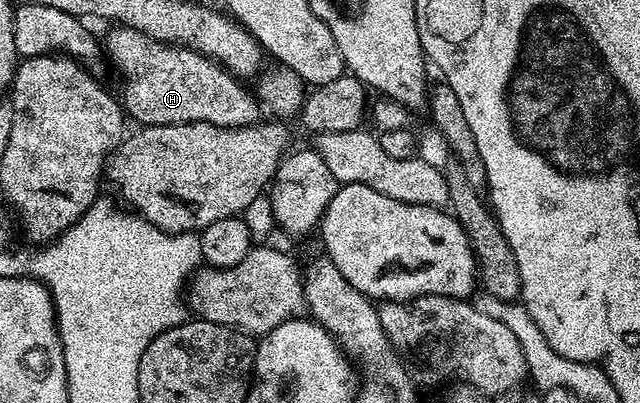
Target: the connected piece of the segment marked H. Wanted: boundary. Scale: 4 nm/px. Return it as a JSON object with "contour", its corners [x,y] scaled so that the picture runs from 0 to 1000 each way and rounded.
{"contour":[[[177,67],[177,79],[166,99],[166,139],[175,146],[178,166],[188,176],[188,199],[194,206],[191,266],[202,290],[206,288],[219,313],[233,308],[295,308],[297,303],[322,303],[348,318],[383,318],[408,295],[409,261],[392,226],[388,228],[380,206],[370,201],[355,174],[344,166],[336,149],[327,149],[313,129],[300,129],[286,114],[253,109],[248,99],[236,99],[208,69]]]}

